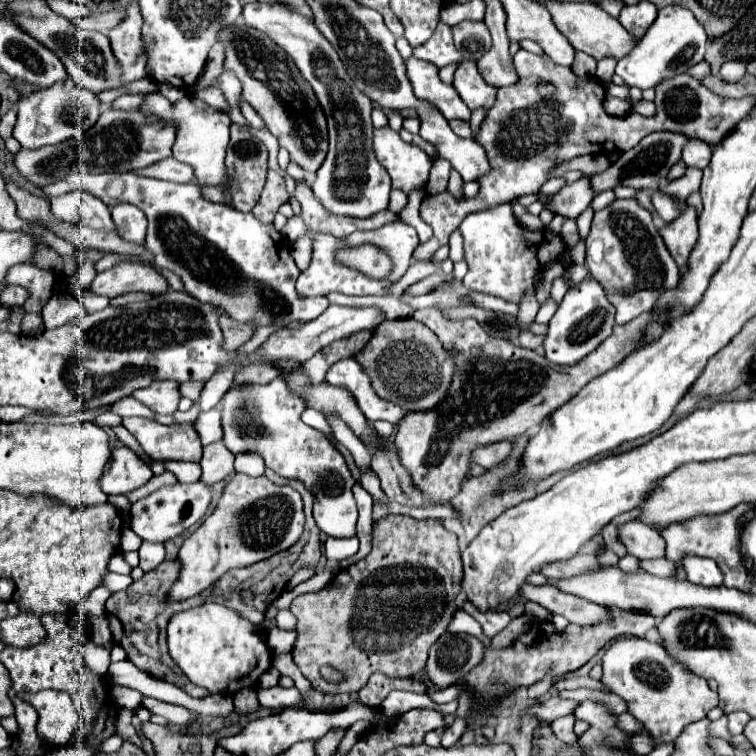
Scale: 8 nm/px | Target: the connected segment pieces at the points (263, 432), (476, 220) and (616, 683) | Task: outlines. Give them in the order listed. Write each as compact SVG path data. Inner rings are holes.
M277 376L275 380L271 380L269 384L263 384L263 386L243 384L243 386L229 388L227 394L221 398L221 402L217 404L217 408L221 410L223 442L233 454L255 452L265 460L265 466L271 468L273 472L277 472L279 476L301 480L305 484L305 488L315 496L313 518L315 518L319 530L325 532L327 536L335 536L335 538L355 536L357 506L355 506L355 498L353 498L353 492L351 492L355 478L353 478L345 458L331 446L331 442L321 432L317 432L311 426L301 422L301 414L305 412L307 402L297 392L289 390L287 380L283 380L283 376Z
M511 204L473 212L461 222L459 230L464 240L464 258L469 266L462 280L465 288L497 296L513 304L519 304L523 294L535 288L535 282L543 274L543 268L553 264L557 256L567 250L567 244L559 234L551 230L523 228L517 222Z
M619 638L607 648L603 656L603 682L611 688L611 692L627 700L629 712L645 724L645 730L657 742L673 742L687 724L701 720L711 708L717 706L717 692L707 686L705 678L689 672L685 664L671 658L659 642L647 642L645 638Z

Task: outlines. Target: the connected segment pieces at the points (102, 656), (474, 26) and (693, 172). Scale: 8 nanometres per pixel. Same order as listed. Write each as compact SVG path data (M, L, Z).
M87 642L83 646L83 654L87 654L87 660L89 660L89 670L97 676L103 676L107 674L107 668L109 668L109 650L93 644L93 642Z
M465 20L453 26L453 40L455 48L459 48L459 52L463 54L463 60L479 60L479 56L487 54L493 46L485 22Z
M687 168L685 176L669 182L667 186L663 186L663 192L667 194L673 194L677 196L681 202L685 202L685 198L691 194L691 192L697 192L699 190L699 184L701 184L701 170L699 168Z

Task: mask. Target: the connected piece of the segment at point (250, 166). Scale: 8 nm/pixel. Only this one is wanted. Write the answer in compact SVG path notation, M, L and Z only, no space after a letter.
M231 124L231 142L227 148L225 164L231 174L229 186L227 188L203 188L203 194L215 202L235 204L235 208L243 208L243 212L253 210L253 206L261 198L261 190L265 186L265 178L267 178L267 170L269 170L269 152L267 152L265 144L261 140L257 140L257 148L255 148L255 136L251 134L251 130L247 126Z

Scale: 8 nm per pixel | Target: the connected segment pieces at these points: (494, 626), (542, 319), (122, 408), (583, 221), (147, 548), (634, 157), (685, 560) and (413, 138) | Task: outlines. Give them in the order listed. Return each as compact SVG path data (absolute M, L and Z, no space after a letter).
M465 602L463 608L465 608L465 610L481 624L483 634L485 634L487 638L493 638L495 634L499 634L499 632L511 622L511 616L509 616L507 612L503 612L503 610L495 610L495 612L479 612L477 608L471 608L471 604L467 604L467 602Z
M549 298L549 300L547 300L547 304L543 304L543 306L541 306L541 310L537 312L535 322L539 322L539 324L547 324L547 322L553 318L555 310L557 310L557 306L555 306L555 302Z
M131 396L121 398L119 402L107 406L105 412L115 412L115 414L119 414L121 418L125 418L125 416L143 416L143 418L153 418L153 412L151 412L147 406L141 406L141 404L139 404L135 398L131 398Z
M589 206L589 208L577 218L577 226L579 226L581 238L587 236L587 232L589 232L589 224L591 224L591 218L593 218L593 208L591 208L591 206Z
M143 542L139 548L139 558L141 570L149 572L165 560L165 546L161 542Z
M653 132L649 136L645 136L633 150L623 152L621 158L611 164L605 172L593 174L589 176L591 188L595 194L603 192L603 190L613 190L615 186L623 184L623 186L631 186L631 188L639 188L639 190L657 190L661 186L661 182L665 180L669 168L681 160L681 152L683 146L687 144L687 136L683 134L675 134L675 132Z
M683 556L681 564L687 572L687 580L703 586L719 586L723 584L723 574L719 572L715 560L703 556Z
M401 130L399 134L401 134L401 138L403 138L405 142L409 142L409 144L415 144L415 146L423 148L429 156L433 156L433 154L435 154L435 148L433 148L427 140L423 140L419 134L411 134L411 132L407 132L407 130Z

